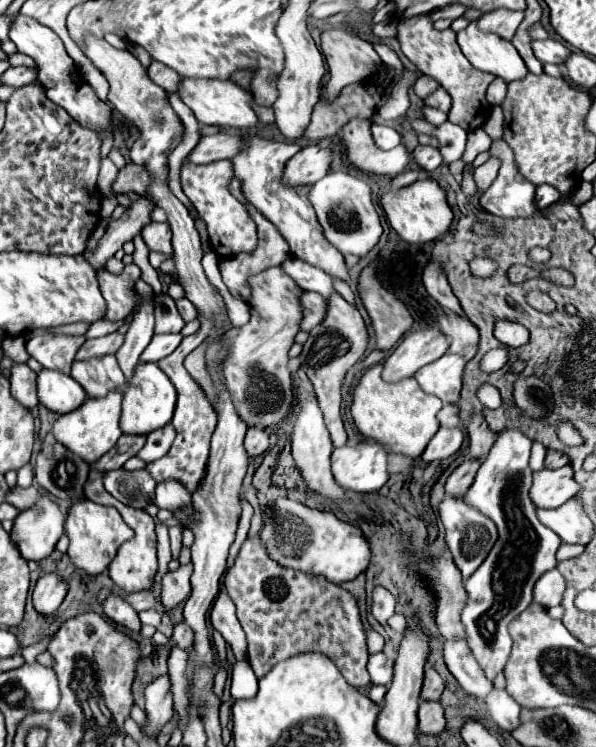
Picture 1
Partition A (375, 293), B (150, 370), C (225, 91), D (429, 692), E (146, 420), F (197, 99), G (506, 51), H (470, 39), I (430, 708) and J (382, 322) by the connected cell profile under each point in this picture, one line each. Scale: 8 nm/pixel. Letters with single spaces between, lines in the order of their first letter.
A J
B E
C F
D
G H
I

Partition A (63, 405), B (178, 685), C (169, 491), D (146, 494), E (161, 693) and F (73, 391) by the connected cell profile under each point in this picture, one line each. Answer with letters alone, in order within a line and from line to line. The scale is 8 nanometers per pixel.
A F
B
C
D
E

